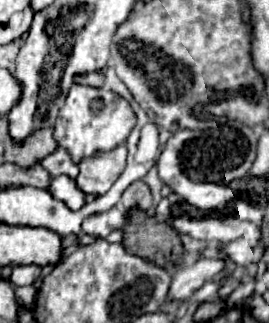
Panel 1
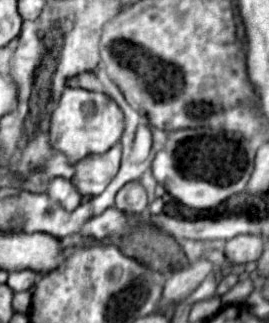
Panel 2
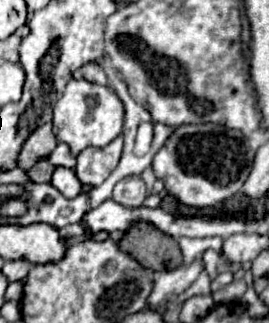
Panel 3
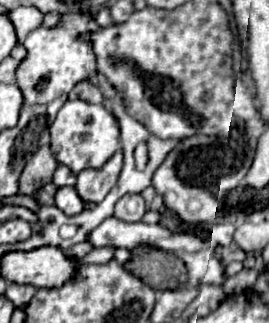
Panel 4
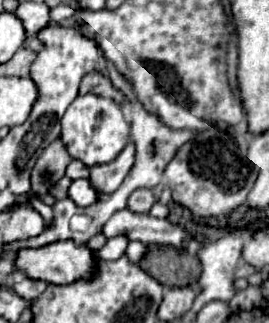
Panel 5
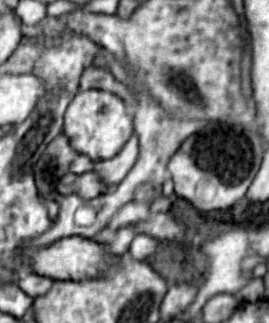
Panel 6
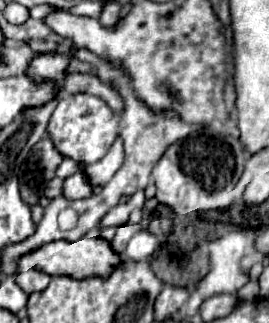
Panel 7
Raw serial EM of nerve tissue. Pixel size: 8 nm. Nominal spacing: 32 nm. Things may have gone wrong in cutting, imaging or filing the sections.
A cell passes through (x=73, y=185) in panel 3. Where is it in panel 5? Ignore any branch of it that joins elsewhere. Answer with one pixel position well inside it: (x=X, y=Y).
(x=80, y=192)

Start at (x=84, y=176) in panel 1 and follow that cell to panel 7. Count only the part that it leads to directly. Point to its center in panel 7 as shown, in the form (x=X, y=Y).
(x=100, y=174)

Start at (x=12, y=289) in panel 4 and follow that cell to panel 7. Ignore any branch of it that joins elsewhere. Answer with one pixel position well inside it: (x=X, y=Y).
(x=31, y=280)

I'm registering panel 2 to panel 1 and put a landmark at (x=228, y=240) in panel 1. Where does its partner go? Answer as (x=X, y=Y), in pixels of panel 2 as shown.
(x=223, y=239)

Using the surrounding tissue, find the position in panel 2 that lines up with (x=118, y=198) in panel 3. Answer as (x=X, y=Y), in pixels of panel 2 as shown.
(x=121, y=205)

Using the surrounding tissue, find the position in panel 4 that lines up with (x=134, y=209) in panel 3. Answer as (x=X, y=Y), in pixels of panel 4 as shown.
(x=134, y=227)

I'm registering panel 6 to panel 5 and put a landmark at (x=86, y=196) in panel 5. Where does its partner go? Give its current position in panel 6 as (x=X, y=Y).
(x=89, y=191)

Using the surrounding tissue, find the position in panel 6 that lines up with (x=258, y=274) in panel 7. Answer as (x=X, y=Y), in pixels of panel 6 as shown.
(x=262, y=275)

